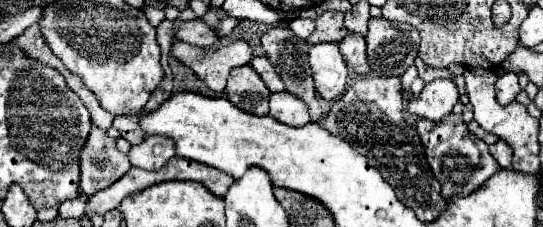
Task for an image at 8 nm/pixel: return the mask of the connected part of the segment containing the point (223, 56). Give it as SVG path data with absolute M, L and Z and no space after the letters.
M175 41L171 47L171 55L179 63L187 65L193 73L197 73L197 77L211 91L223 91L229 71L251 61L251 45L247 45L245 41L233 41L219 49L203 51L203 47Z

